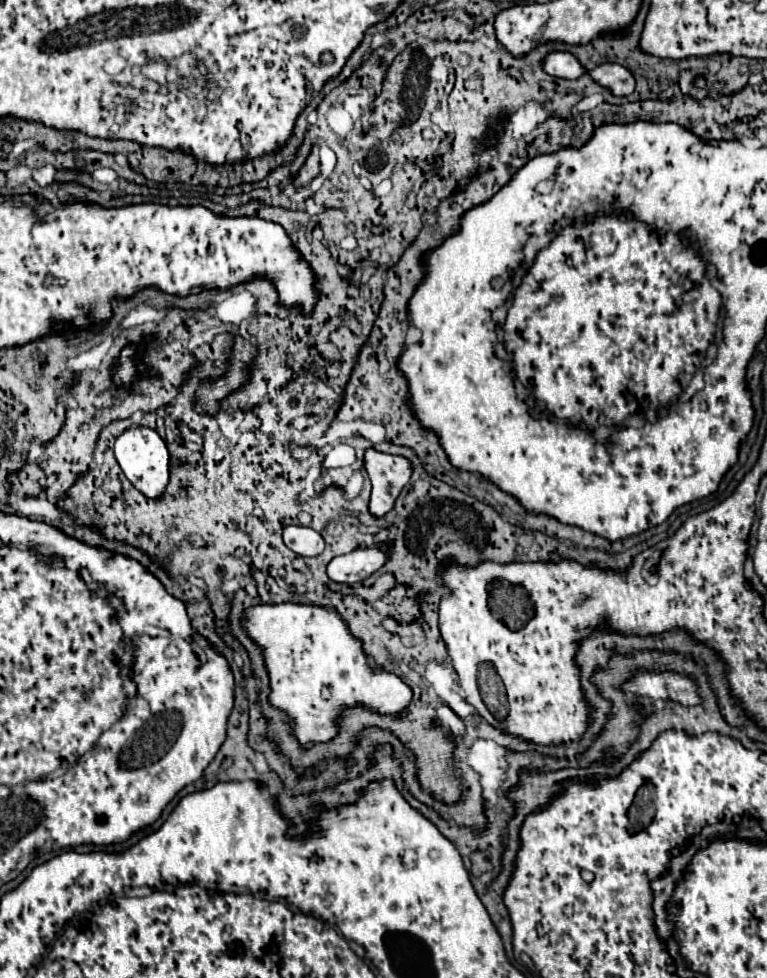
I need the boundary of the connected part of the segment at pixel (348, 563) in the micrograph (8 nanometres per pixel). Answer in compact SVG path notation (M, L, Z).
M378 546L354 550L344 556L336 556L328 562L326 574L332 582L338 584L356 584L366 580L372 572L376 572L388 560L388 552Z

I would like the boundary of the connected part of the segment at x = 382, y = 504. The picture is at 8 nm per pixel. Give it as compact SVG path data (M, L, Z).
M376 450L366 452L364 464L372 482L368 508L374 518L382 518L392 510L392 504L408 484L412 470L406 458L382 454Z

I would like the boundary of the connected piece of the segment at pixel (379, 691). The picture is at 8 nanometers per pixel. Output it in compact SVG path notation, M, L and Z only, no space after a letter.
M258 604L244 612L244 624L248 636L264 650L266 668L270 674L270 702L276 708L282 708L294 720L294 736L304 746L314 742L326 742L336 736L338 728L334 726L334 716L354 704L368 704L376 712L398 714L408 706L412 690L396 676L382 670L376 670L370 660L362 654L362 644L352 638L348 626L340 620L334 610L320 606L302 606L302 604Z

